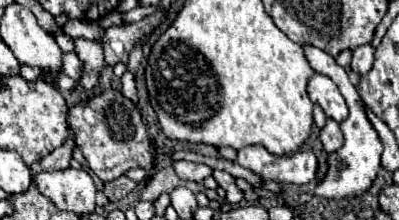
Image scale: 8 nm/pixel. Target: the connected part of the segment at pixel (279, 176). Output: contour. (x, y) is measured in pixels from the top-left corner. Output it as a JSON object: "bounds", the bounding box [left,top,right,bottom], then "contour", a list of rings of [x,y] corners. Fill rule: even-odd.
{"bounds":[236,145,318,185],"contour":[[[258,145],[240,149],[236,161],[242,167],[258,173],[266,181],[296,183],[296,185],[312,181],[318,169],[318,161],[312,151],[296,151],[294,155],[278,157]]]}

